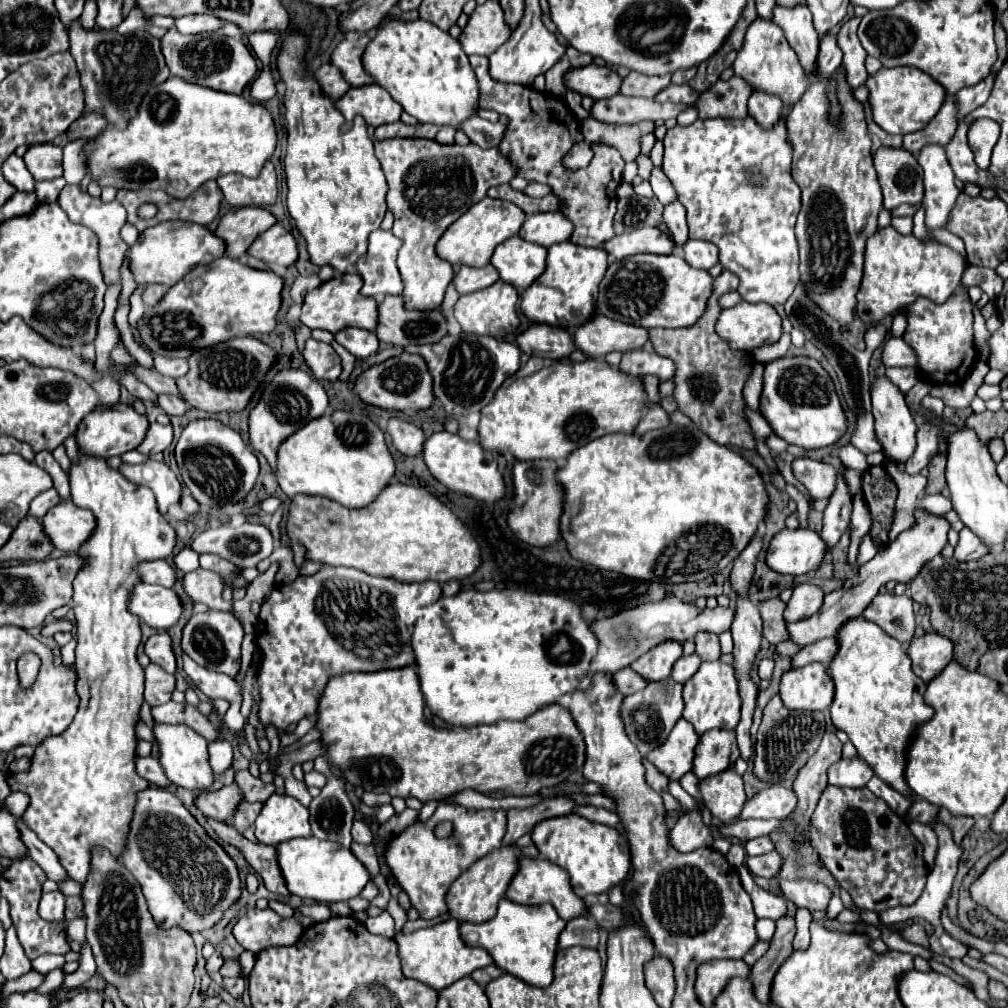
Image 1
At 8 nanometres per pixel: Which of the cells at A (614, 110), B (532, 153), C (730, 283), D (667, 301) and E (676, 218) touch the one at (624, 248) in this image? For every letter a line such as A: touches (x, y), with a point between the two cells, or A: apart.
A: apart
B: touches (608, 240)
C: apart
D: touches (641, 253)
E: touches (672, 238)

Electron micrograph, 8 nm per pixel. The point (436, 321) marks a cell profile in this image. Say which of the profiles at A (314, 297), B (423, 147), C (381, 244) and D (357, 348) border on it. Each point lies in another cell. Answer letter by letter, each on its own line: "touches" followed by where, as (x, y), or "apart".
A: touches (377, 315)
B: touches (415, 308)
C: touches (389, 295)
D: touches (378, 338)

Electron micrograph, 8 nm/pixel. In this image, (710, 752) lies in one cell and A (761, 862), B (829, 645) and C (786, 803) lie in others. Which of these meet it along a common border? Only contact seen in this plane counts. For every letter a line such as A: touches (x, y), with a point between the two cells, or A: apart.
A: apart
B: apart
C: apart

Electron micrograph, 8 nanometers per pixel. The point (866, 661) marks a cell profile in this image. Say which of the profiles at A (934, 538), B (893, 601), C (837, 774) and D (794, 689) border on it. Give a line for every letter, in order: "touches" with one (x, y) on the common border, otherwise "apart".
A: touches (846, 622)
B: touches (884, 630)
C: touches (867, 763)
D: touches (833, 684)

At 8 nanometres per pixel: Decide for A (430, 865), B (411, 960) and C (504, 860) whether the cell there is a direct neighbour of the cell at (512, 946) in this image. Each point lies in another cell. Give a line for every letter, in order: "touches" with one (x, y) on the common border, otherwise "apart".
A: apart
B: touches (475, 945)
C: touches (487, 919)

